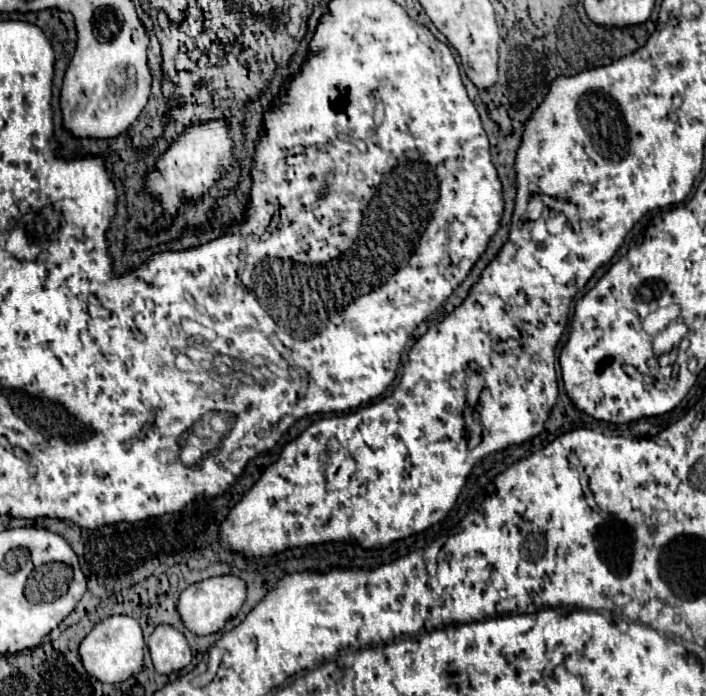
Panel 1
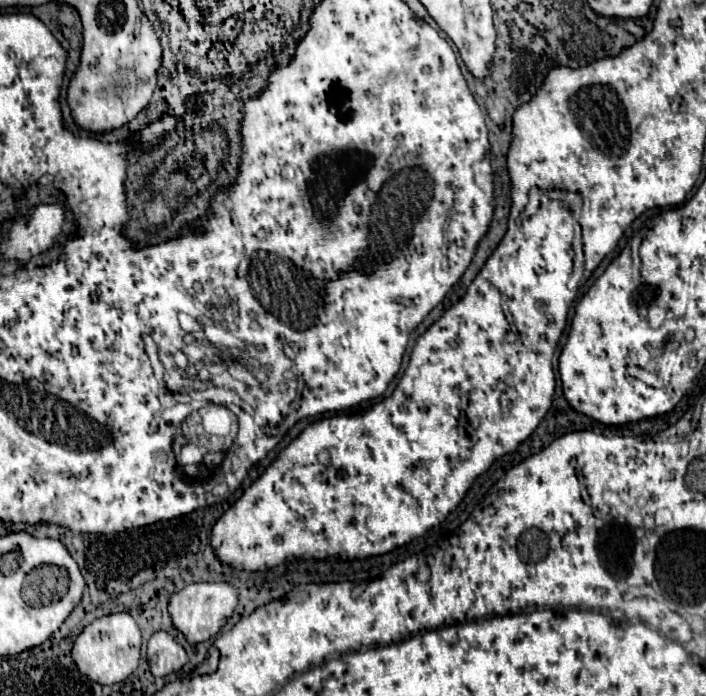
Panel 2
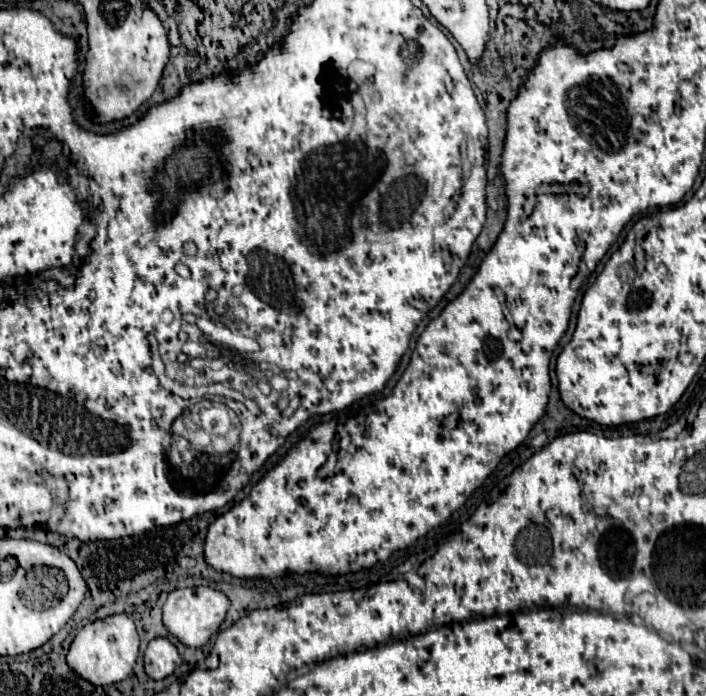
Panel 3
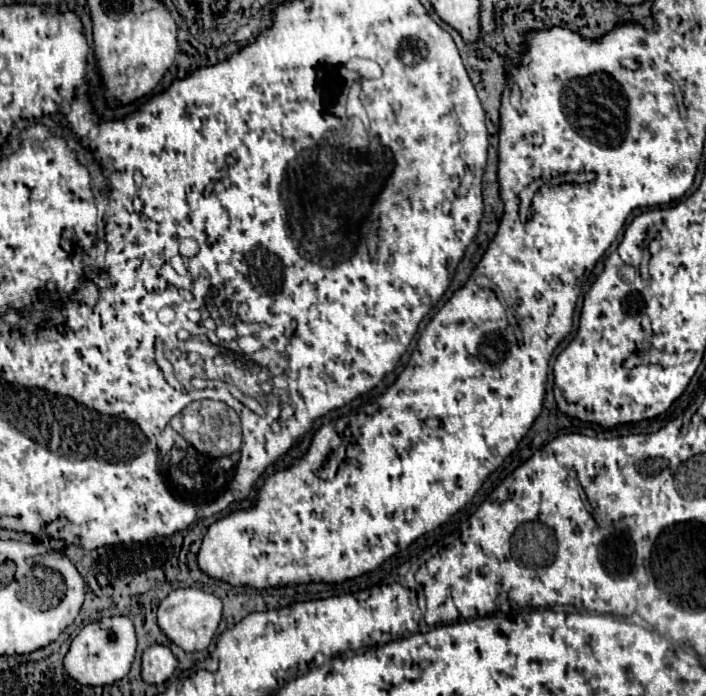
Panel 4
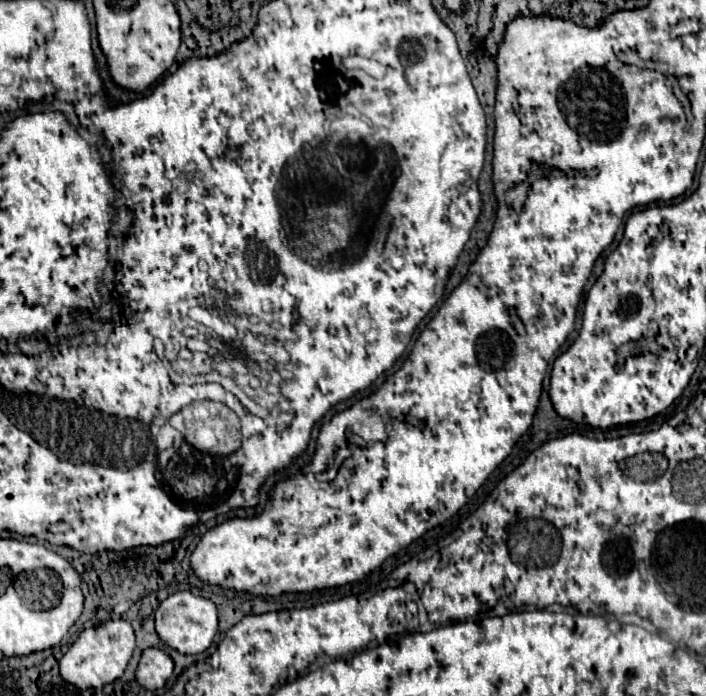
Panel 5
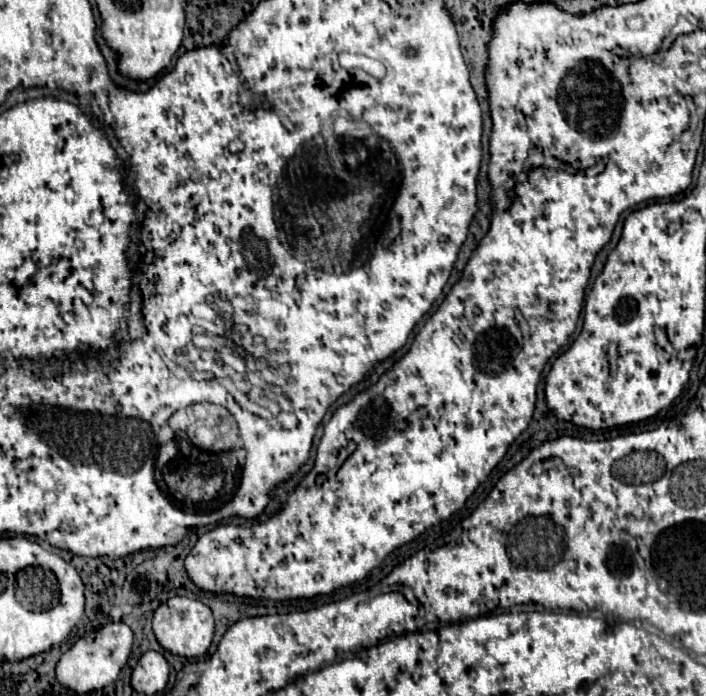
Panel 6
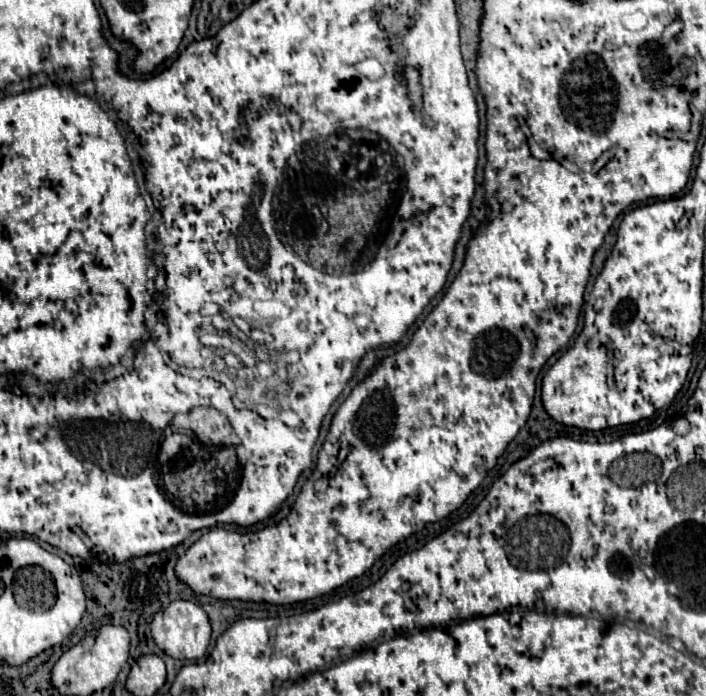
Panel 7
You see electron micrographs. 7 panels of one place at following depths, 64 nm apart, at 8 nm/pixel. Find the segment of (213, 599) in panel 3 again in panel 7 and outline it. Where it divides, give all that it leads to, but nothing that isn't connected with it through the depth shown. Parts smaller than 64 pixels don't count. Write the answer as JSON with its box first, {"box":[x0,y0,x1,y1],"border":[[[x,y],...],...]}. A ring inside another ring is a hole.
{"box":[150,600,210,660],"border":[[[186,600],[170,602],[170,606],[166,610],[156,612],[154,620],[150,624],[150,632],[152,632],[156,646],[164,654],[168,654],[176,660],[202,658],[206,652],[206,646],[210,642],[210,622],[208,622],[206,612],[200,606],[196,606],[194,602],[186,602]]]}

